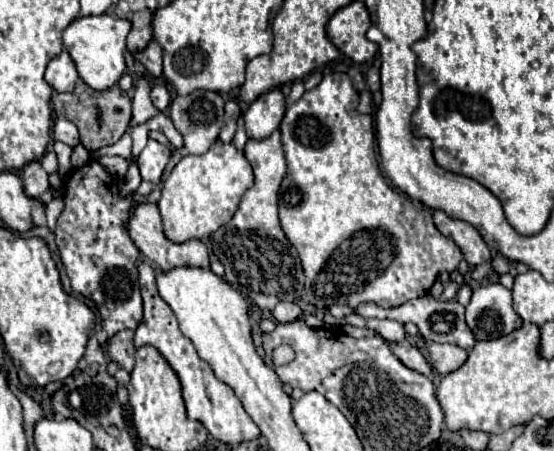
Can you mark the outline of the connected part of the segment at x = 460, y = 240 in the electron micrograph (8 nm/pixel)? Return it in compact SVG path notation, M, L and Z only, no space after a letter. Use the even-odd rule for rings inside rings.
M442 210L434 212L434 224L444 236L448 236L456 242L456 246L462 250L462 254L470 266L488 262L492 258L490 248L486 246L480 232L472 224L458 220L458 218L452 218Z

